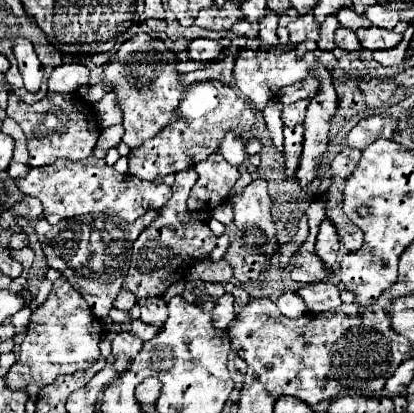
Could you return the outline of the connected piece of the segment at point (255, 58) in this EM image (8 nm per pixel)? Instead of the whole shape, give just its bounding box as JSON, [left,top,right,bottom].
[235,50,315,110]

